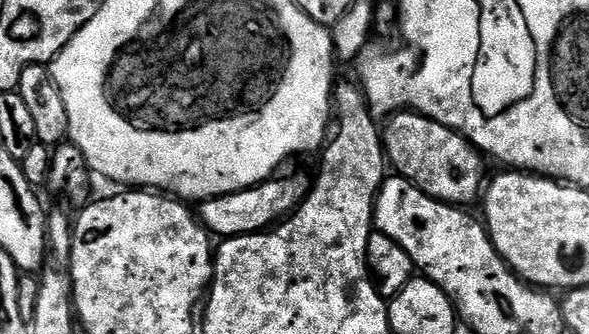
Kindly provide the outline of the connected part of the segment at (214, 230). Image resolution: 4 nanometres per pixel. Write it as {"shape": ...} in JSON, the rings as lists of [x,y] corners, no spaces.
{"shape":[[[297,174],[294,178],[281,178],[274,176],[268,182],[260,182],[246,190],[236,190],[230,194],[218,194],[212,198],[204,199],[200,203],[199,221],[210,235],[224,240],[243,236],[244,234],[260,234],[280,223],[282,219],[293,213],[311,189],[311,178],[305,174]]]}

